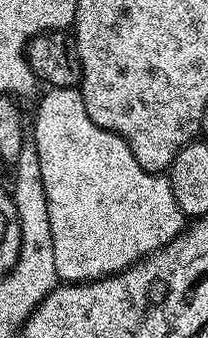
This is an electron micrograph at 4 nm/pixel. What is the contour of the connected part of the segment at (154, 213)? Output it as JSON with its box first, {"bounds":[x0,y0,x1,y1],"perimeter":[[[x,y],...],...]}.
{"bounds":[32,87,186,284],"perimeter":[[[51,87],[47,89],[36,112],[36,120],[32,122],[32,142],[37,148],[37,156],[40,160],[41,180],[44,182],[45,199],[48,200],[49,220],[51,221],[53,247],[55,249],[56,272],[59,279],[66,284],[75,282],[91,282],[98,278],[104,278],[110,274],[116,274],[127,267],[133,266],[139,259],[167,246],[172,239],[177,238],[186,226],[186,215],[176,202],[170,179],[164,174],[150,174],[141,168],[139,161],[128,148],[127,142],[118,134],[108,132],[100,128],[90,116],[82,98],[82,93],[75,87]]]}

